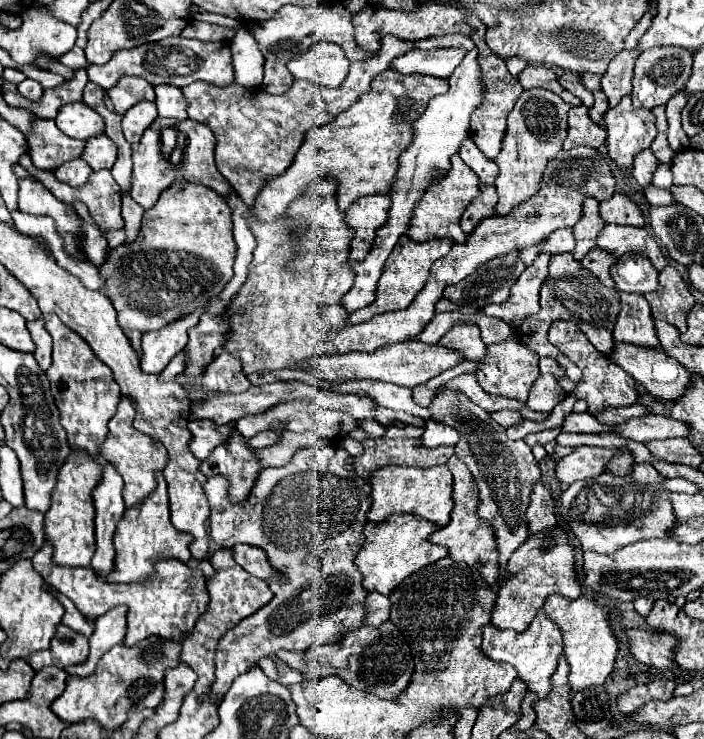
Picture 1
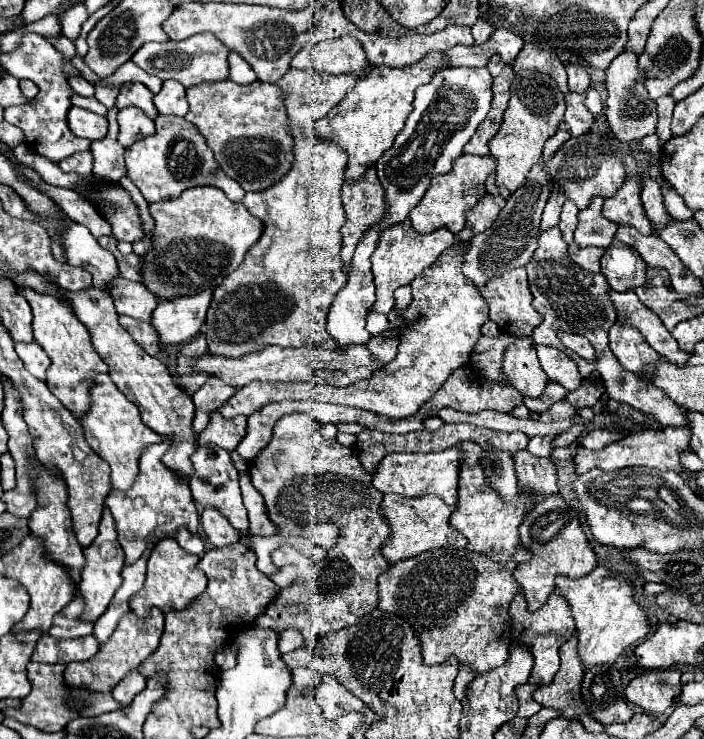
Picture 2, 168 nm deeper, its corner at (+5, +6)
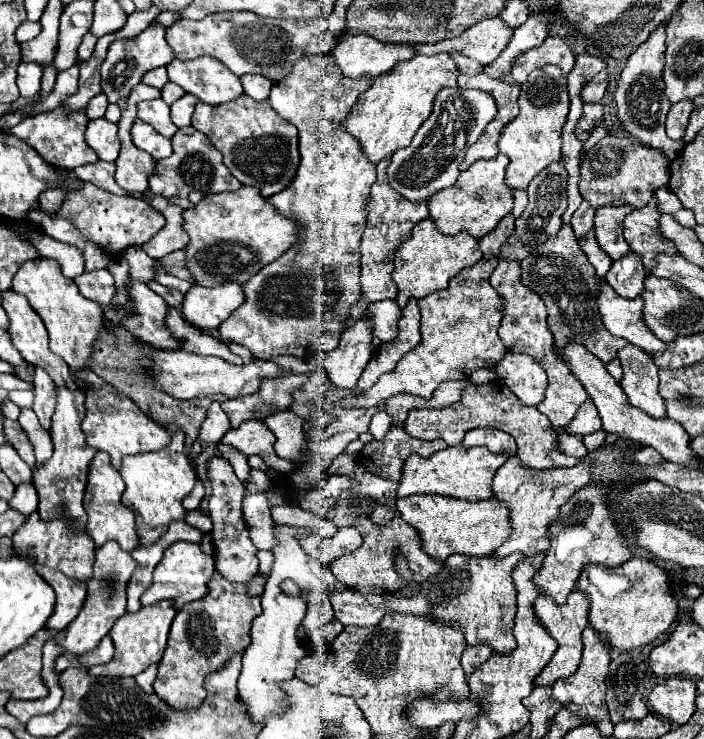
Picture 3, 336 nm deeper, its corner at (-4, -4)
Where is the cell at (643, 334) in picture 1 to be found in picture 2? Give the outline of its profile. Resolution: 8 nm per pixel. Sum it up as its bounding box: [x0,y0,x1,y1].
[609,324,659,376]

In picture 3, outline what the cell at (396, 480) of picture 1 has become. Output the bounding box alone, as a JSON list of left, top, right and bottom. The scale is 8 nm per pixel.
[396,446,508,502]

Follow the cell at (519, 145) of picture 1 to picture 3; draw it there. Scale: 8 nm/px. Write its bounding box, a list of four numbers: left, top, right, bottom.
[498,66,568,190]

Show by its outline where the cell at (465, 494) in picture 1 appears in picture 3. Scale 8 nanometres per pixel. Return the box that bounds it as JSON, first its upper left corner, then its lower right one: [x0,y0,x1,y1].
[494,458,590,560]

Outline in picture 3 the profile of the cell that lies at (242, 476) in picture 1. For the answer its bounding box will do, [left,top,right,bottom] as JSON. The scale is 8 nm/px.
[208,456,258,582]

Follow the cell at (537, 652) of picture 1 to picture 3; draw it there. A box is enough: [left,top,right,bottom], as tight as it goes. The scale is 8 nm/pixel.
[534,590,588,686]

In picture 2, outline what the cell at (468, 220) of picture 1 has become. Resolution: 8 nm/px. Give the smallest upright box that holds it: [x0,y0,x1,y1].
[457,194,505,242]

